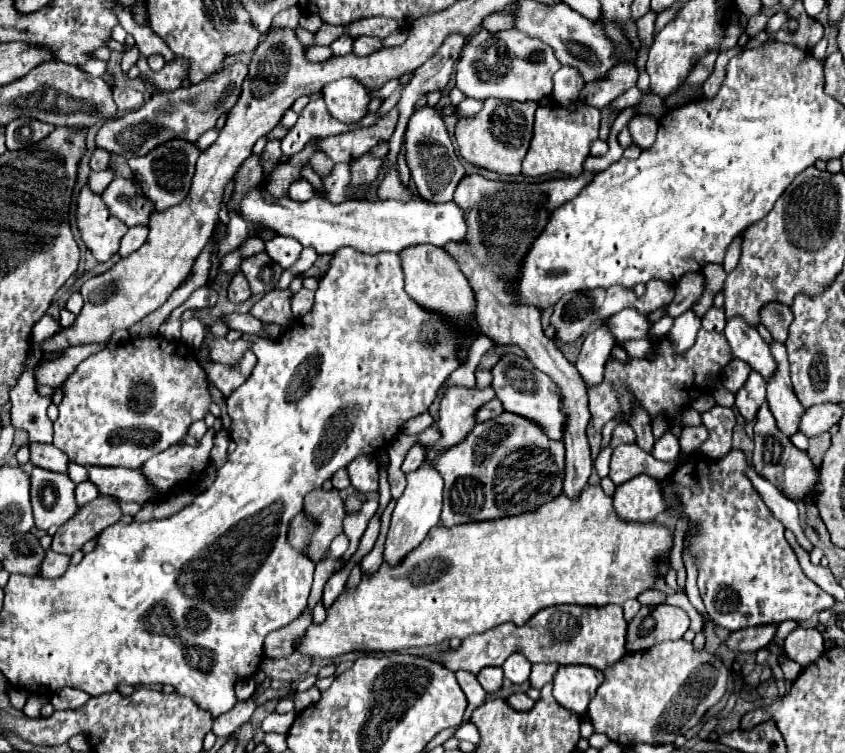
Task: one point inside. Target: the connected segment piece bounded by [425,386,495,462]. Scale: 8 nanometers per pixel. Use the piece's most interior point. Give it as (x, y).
(458, 406)

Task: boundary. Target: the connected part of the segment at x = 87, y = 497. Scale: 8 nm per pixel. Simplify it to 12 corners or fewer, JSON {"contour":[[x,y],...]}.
{"contour":[[89,480],[77,484],[77,504],[89,504],[99,490]]}

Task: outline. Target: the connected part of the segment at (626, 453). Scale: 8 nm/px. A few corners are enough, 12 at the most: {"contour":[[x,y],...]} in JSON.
{"contour":[[637,444],[613,450],[609,478],[623,484],[641,474],[663,480],[675,464],[655,460]]}

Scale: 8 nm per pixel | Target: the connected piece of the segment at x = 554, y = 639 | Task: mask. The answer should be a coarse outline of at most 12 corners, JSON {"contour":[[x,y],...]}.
{"contour":[[549,606],[467,636],[431,660],[477,674],[513,652],[609,668],[623,608]]}

